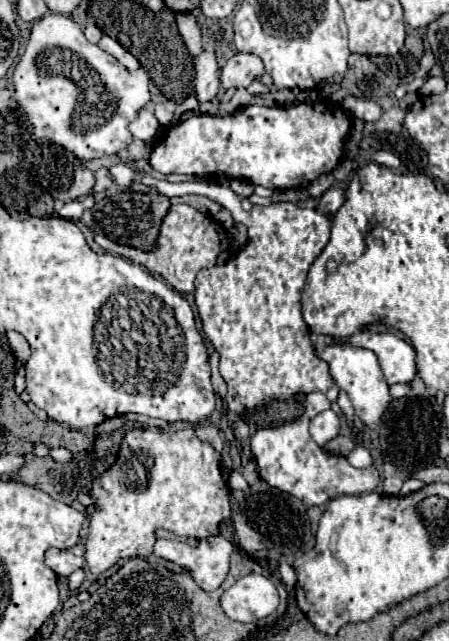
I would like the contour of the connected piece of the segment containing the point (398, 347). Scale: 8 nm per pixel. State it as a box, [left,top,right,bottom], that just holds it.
[334,329,416,383]

